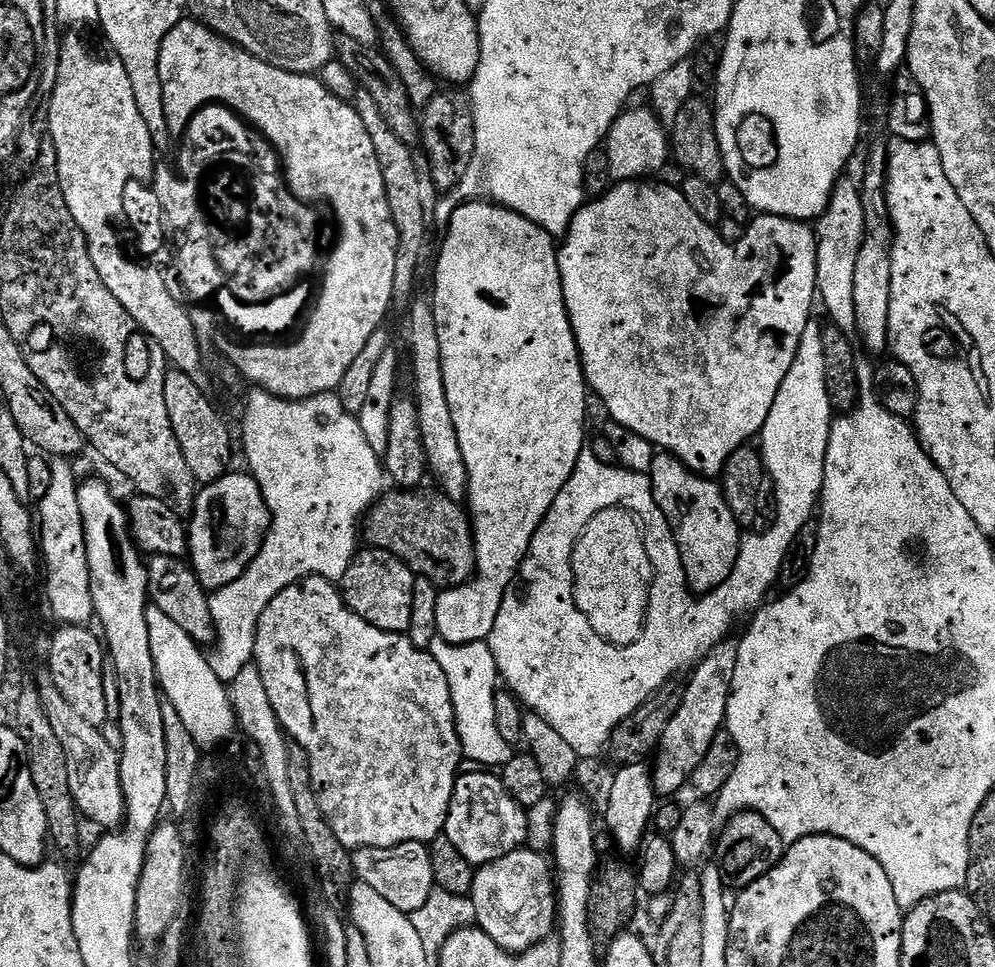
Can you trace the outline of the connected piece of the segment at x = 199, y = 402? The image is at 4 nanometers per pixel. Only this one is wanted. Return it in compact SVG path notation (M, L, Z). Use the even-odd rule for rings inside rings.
M169 370L166 374L166 410L170 410L170 422L174 426L174 434L178 434L182 454L186 454L186 466L190 466L190 474L194 474L196 484L200 486L213 484L218 478L228 475L233 467L232 436L228 433L219 410L208 401L208 394L205 389L194 386L194 378L186 378L186 374L175 370Z

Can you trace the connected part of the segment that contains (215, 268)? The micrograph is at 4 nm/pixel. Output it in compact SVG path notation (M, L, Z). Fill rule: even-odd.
M195 18L180 20L178 26L174 26L174 30L170 30L170 34L166 34L166 38L162 42L160 57L158 58L158 74L162 74L162 102L166 106L168 130L173 137L178 136L177 148L174 154L174 162L178 172L175 170L175 173L170 167L163 166L163 164L159 165L152 176L154 178L152 180L152 187L156 194L158 194L160 204L162 204L162 208L164 209L167 225L172 230L174 228L176 230L188 231L186 248L180 252L180 260L184 263L180 268L180 280L184 286L183 291L188 296L194 292L208 292L211 296L217 295L219 290L225 285L225 283L223 284L224 272L226 275L238 278L246 284L253 283L258 288L263 286L263 280L266 277L286 276L288 278L294 278L292 286L296 289L308 288L308 293L314 298L318 296L315 284L319 284L320 279L326 280L326 276L328 276L326 291L318 296L318 299L315 301L314 307L311 309L310 315L304 324L304 332L300 336L291 342L285 342L279 346L275 344L252 344L251 346L245 346L243 343L240 343L241 345L236 344L229 350L227 359L235 363L241 377L247 383L249 380L250 383L257 384L255 387L259 391L268 392L276 397L277 400L305 400L323 392L336 392L340 387L342 378L346 378L346 370L350 370L350 365L354 363L354 358L358 358L358 353L365 348L370 334L377 332L385 323L384 319L388 316L388 307L393 307L394 304L394 258L398 258L398 230L394 226L394 218L390 214L390 202L386 198L386 182L382 182L382 166L378 166L378 154L374 154L374 142L370 142L370 134L366 134L366 126L362 126L362 118L358 118L355 107L349 101L347 104L346 101L339 100L322 81L316 80L320 78L317 78L315 75L302 72L287 72L278 66L270 66L266 62L258 59L254 54L247 52L245 48L239 48L231 40L225 40L224 37L219 36L218 33L213 32L211 28L207 28L206 25L201 24ZM208 105L224 105L236 113L234 120L242 126L242 134L246 132L250 138L256 136L260 140L260 144L264 144L264 148L272 154L272 158L270 158L272 164L274 164L274 170L272 172L262 170L260 164L256 164L258 154L248 154L248 152L246 154L242 154L242 152L224 152L224 154L218 154L218 156L210 156L210 160L200 162L200 164L194 164L192 162L192 168L190 170L186 168L186 164L184 164L186 162L186 154L194 148L194 142L192 142L192 126L198 120L195 113ZM198 187L210 190L211 194L215 196L212 204L216 208L226 208L234 205L236 202L236 192L238 194L239 201L236 204L237 208L228 208L224 212L224 218L230 226L228 232L234 239L231 240L230 244L224 244L219 248L216 254L218 263L216 262L214 248L210 240L210 230L202 218L202 210L198 200ZM324 208L332 208L337 222L340 223L340 237L332 245L324 244L324 226L321 222L324 218Z

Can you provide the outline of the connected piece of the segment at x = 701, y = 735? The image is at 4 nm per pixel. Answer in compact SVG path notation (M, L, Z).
M735 639L723 640L708 652L687 677L689 680L684 684L682 706L678 706L678 714L674 714L670 726L666 726L666 734L662 734L660 746L654 753L656 765L653 763L650 768L657 797L672 798L675 792L689 787L694 770L698 770L702 758L706 758L710 750L710 742L714 742L714 738L725 727L739 649Z

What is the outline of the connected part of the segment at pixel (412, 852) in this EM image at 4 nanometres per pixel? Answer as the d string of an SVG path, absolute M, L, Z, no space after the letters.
M406 842L389 848L358 848L352 852L352 871L361 884L378 890L386 902L398 906L398 910L411 914L423 906L436 887L432 854L428 844Z

